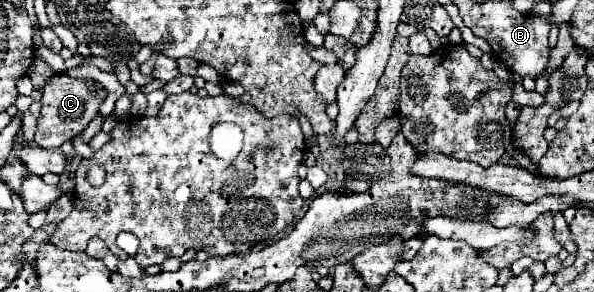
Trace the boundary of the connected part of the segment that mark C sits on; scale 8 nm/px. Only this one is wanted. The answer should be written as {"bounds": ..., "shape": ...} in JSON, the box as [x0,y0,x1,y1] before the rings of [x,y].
{"bounds":[34,74,104,148],"shape":[[[56,74],[42,90],[42,112],[38,118],[38,130],[34,142],[40,148],[58,148],[64,142],[70,142],[78,132],[82,132],[92,118],[98,116],[98,108],[104,102],[90,86],[98,84],[96,80],[70,80],[66,74]]]}

